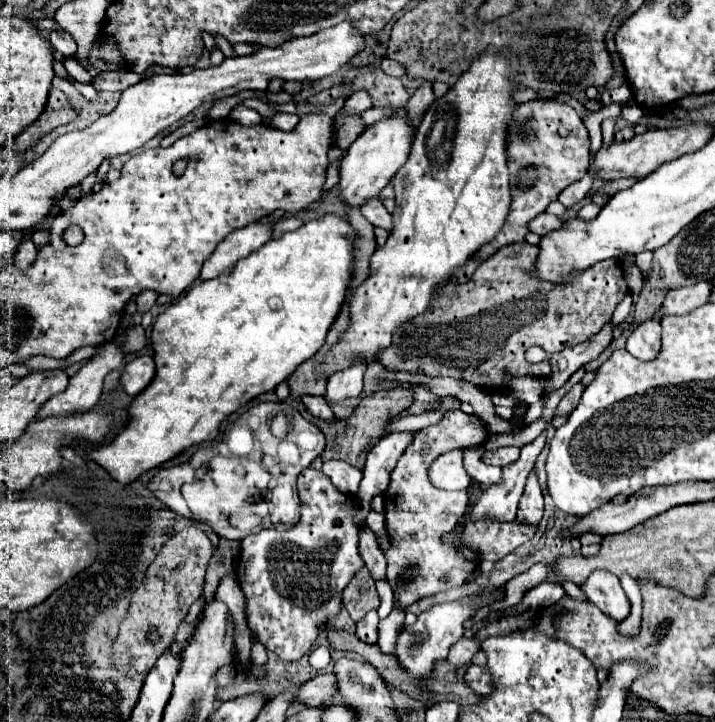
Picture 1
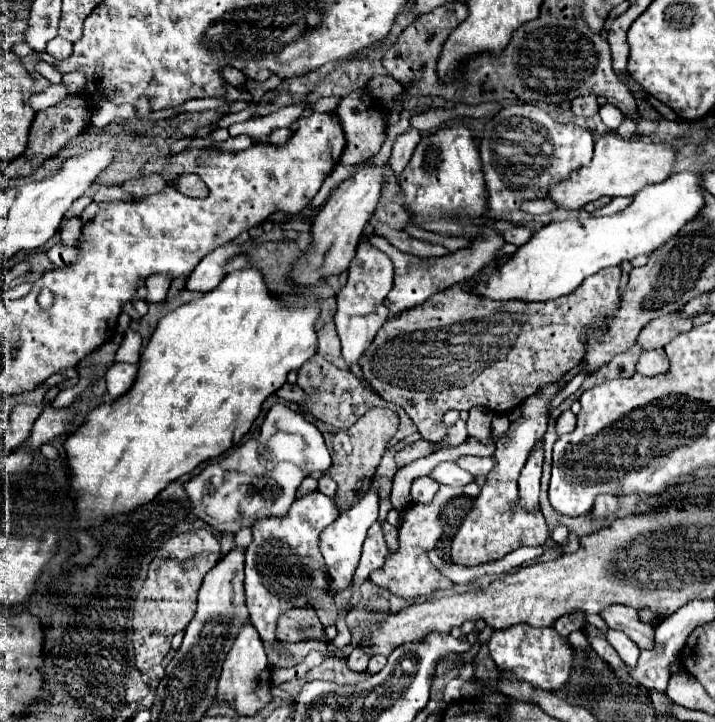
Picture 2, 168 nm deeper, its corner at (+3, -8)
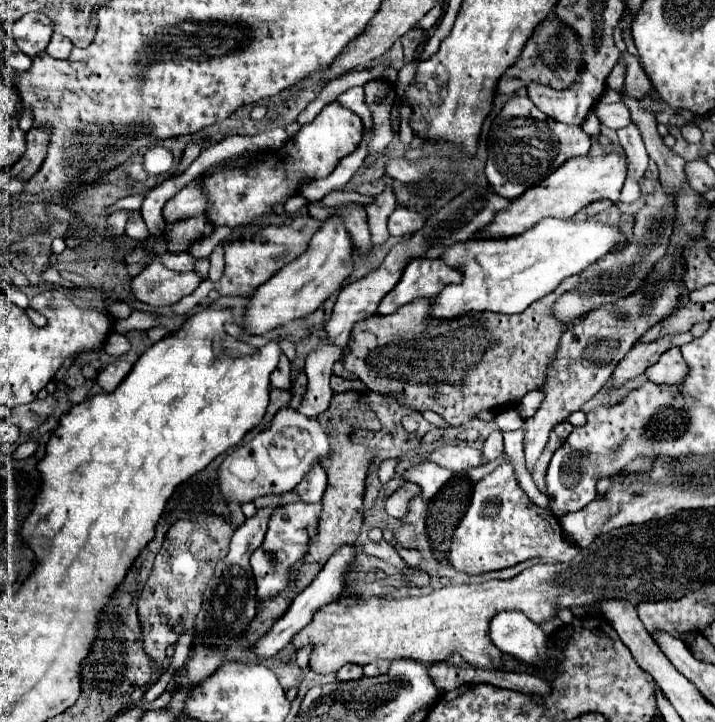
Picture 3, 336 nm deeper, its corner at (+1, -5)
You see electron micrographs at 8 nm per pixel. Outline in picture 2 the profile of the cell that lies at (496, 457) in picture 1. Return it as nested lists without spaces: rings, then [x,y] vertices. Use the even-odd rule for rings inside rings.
[[[461,456],[457,460],[457,464],[465,472],[473,474],[475,478],[479,478],[479,476],[487,476],[489,474],[489,470],[495,466],[495,460],[493,458],[479,458],[479,456]]]

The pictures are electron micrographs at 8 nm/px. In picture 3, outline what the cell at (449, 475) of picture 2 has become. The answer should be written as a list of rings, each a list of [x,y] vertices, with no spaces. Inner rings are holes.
[[[425,461],[407,471],[407,481],[421,485],[423,500],[428,503],[433,495],[453,477],[453,471],[439,467],[437,463]]]

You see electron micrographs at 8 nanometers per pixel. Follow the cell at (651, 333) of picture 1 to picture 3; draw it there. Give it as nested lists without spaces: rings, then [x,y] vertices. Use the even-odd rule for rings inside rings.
[[[677,347],[665,351],[659,361],[645,371],[645,375],[653,383],[679,383],[687,375],[687,365],[681,357],[681,351]]]

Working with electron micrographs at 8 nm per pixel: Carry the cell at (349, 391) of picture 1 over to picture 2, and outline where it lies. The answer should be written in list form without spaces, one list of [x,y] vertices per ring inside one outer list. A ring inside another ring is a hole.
[[[363,238],[357,246],[357,256],[353,258],[349,268],[349,280],[345,288],[337,294],[335,324],[343,346],[343,358],[349,366],[361,358],[377,330],[389,318],[389,310],[385,308],[383,300],[387,298],[391,286],[393,286],[393,262],[389,260],[387,254],[383,254],[379,248],[375,248]]]

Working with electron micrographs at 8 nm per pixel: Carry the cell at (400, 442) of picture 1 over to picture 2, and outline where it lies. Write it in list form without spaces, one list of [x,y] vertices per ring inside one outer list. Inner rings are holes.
[[[367,490],[365,496],[361,498],[361,502],[357,502],[357,506],[353,506],[347,512],[339,514],[339,518],[321,532],[321,554],[323,554],[323,560],[325,560],[327,576],[331,580],[329,582],[329,594],[331,596],[335,596],[337,592],[341,592],[341,590],[351,586],[353,574],[355,574],[359,558],[361,558],[363,540],[367,536],[369,526],[377,520],[377,510],[379,510],[377,492],[375,490]]]

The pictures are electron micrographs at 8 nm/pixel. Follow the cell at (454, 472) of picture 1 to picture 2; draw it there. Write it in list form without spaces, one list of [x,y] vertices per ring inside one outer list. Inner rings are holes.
[[[421,476],[411,486],[411,498],[413,498],[413,502],[429,504],[433,500],[433,496],[435,496],[437,490],[439,490],[437,482],[433,482],[429,476]]]

